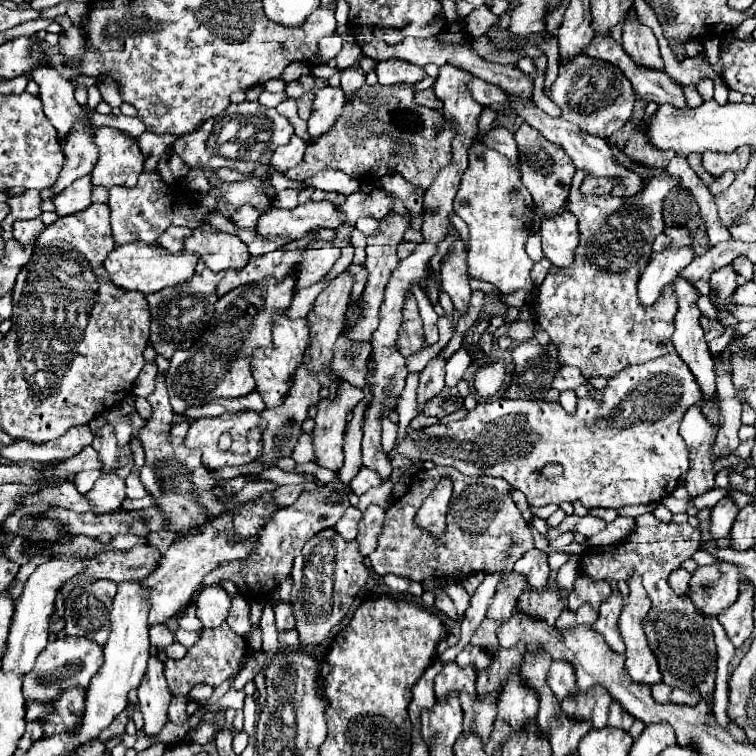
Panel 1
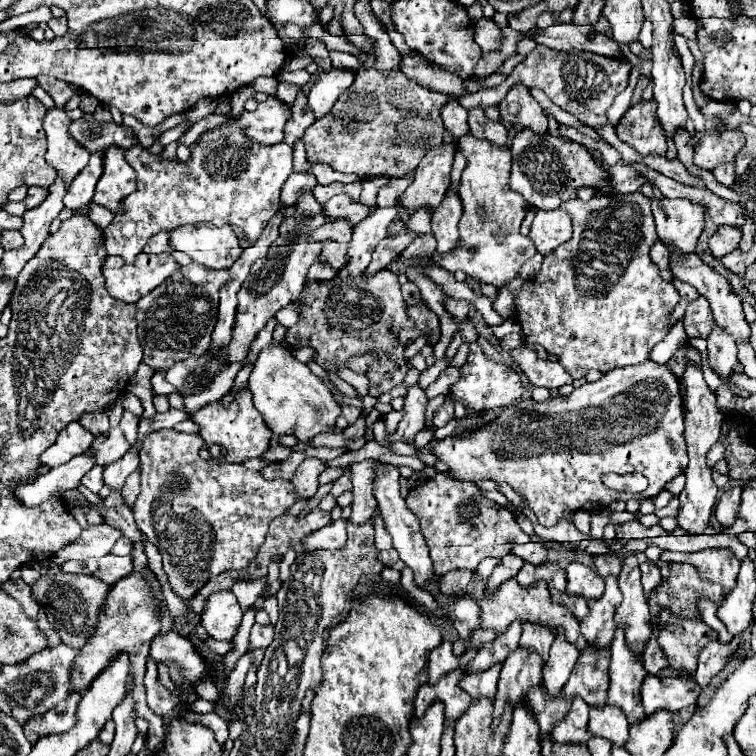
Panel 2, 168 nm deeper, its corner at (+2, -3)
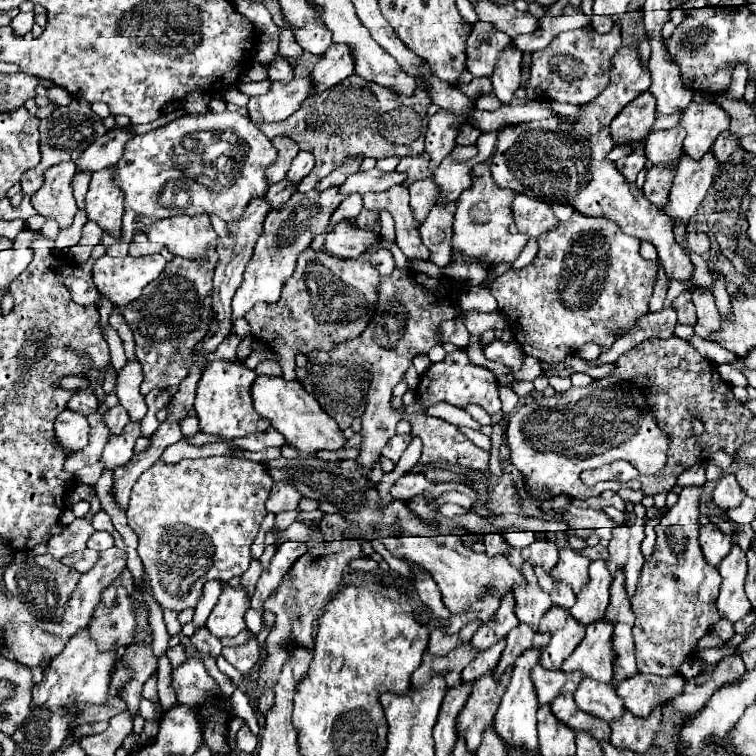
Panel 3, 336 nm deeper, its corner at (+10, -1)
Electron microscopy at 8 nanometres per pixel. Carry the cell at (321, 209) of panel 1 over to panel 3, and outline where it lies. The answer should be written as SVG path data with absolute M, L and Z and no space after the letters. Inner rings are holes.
M370 169L370 171L358 171L354 175L350 175L344 185L340 187L340 191L344 195L350 195L350 193L370 193L370 191L386 191L388 187L392 185L400 185L406 181L406 173L398 173L398 171L392 171L392 173L386 173L386 171L380 171L380 169Z

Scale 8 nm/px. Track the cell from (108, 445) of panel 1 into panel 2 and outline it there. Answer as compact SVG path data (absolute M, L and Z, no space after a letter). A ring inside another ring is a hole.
M106 411L102 413L86 413L82 419L80 419L80 425L84 425L92 435L104 435L108 429L110 429L110 423L108 423L108 415Z

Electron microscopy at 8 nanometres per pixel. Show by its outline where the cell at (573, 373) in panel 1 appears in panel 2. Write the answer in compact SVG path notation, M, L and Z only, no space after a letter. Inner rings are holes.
M520 345L518 349L514 349L510 353L510 357L520 365L520 369L524 371L524 375L530 379L530 383L534 387L554 389L554 387L562 387L562 385L574 381L570 377L570 373L566 373L566 369L560 363L538 359L536 353L530 351L530 349L526 349L524 345Z

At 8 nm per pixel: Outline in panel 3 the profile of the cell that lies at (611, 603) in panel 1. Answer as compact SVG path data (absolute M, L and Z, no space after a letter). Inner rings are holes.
M602 559L592 561L588 573L590 573L588 585L582 587L582 591L576 595L576 603L570 607L572 617L582 625L590 625L604 617L610 597L608 589L612 583L612 575L606 569L606 561Z

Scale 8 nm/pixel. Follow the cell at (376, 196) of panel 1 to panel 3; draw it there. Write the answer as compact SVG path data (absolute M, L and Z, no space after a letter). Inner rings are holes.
M422 153L420 157L404 157L404 159L400 159L400 165L396 169L408 173L408 183L404 183L404 187L408 187L412 181L432 177L432 173L428 169L428 163L430 163L430 155L426 155L426 153Z

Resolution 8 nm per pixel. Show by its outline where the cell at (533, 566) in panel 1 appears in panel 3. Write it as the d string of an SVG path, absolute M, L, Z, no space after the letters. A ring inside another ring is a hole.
M506 531L504 539L510 547L520 547L520 545L528 545L532 543L536 537L532 531Z

